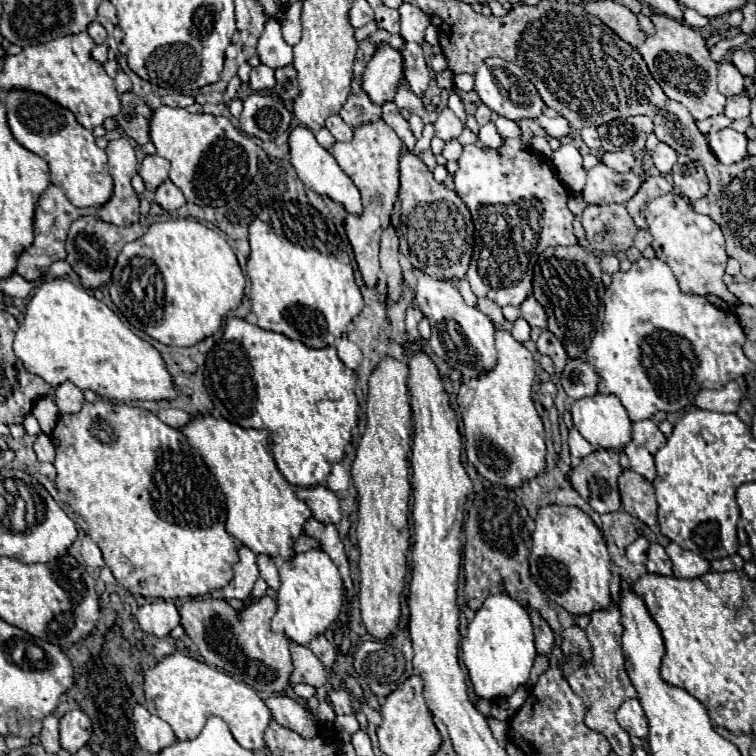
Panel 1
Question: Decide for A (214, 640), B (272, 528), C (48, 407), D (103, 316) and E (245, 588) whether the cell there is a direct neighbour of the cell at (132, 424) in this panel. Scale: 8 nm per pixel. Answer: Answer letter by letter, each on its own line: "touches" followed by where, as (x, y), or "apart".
A: touches (195, 596)
B: touches (215, 481)
C: touches (55, 424)
D: touches (116, 400)
E: touches (232, 569)

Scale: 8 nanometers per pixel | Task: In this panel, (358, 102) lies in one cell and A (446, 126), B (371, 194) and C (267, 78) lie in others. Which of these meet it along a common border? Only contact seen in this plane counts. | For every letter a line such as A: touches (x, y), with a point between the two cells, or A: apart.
A: apart
B: touches (367, 123)
C: apart

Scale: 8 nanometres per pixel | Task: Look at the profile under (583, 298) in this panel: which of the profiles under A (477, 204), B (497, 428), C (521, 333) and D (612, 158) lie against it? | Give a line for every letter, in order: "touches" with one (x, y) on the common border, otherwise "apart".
A: touches (544, 251)
B: apart
C: apart
D: apart

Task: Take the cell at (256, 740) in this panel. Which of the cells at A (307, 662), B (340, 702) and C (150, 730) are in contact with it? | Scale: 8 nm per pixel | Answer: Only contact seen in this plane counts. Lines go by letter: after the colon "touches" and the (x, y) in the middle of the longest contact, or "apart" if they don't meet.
A: apart
B: apart
C: touches (163, 721)

